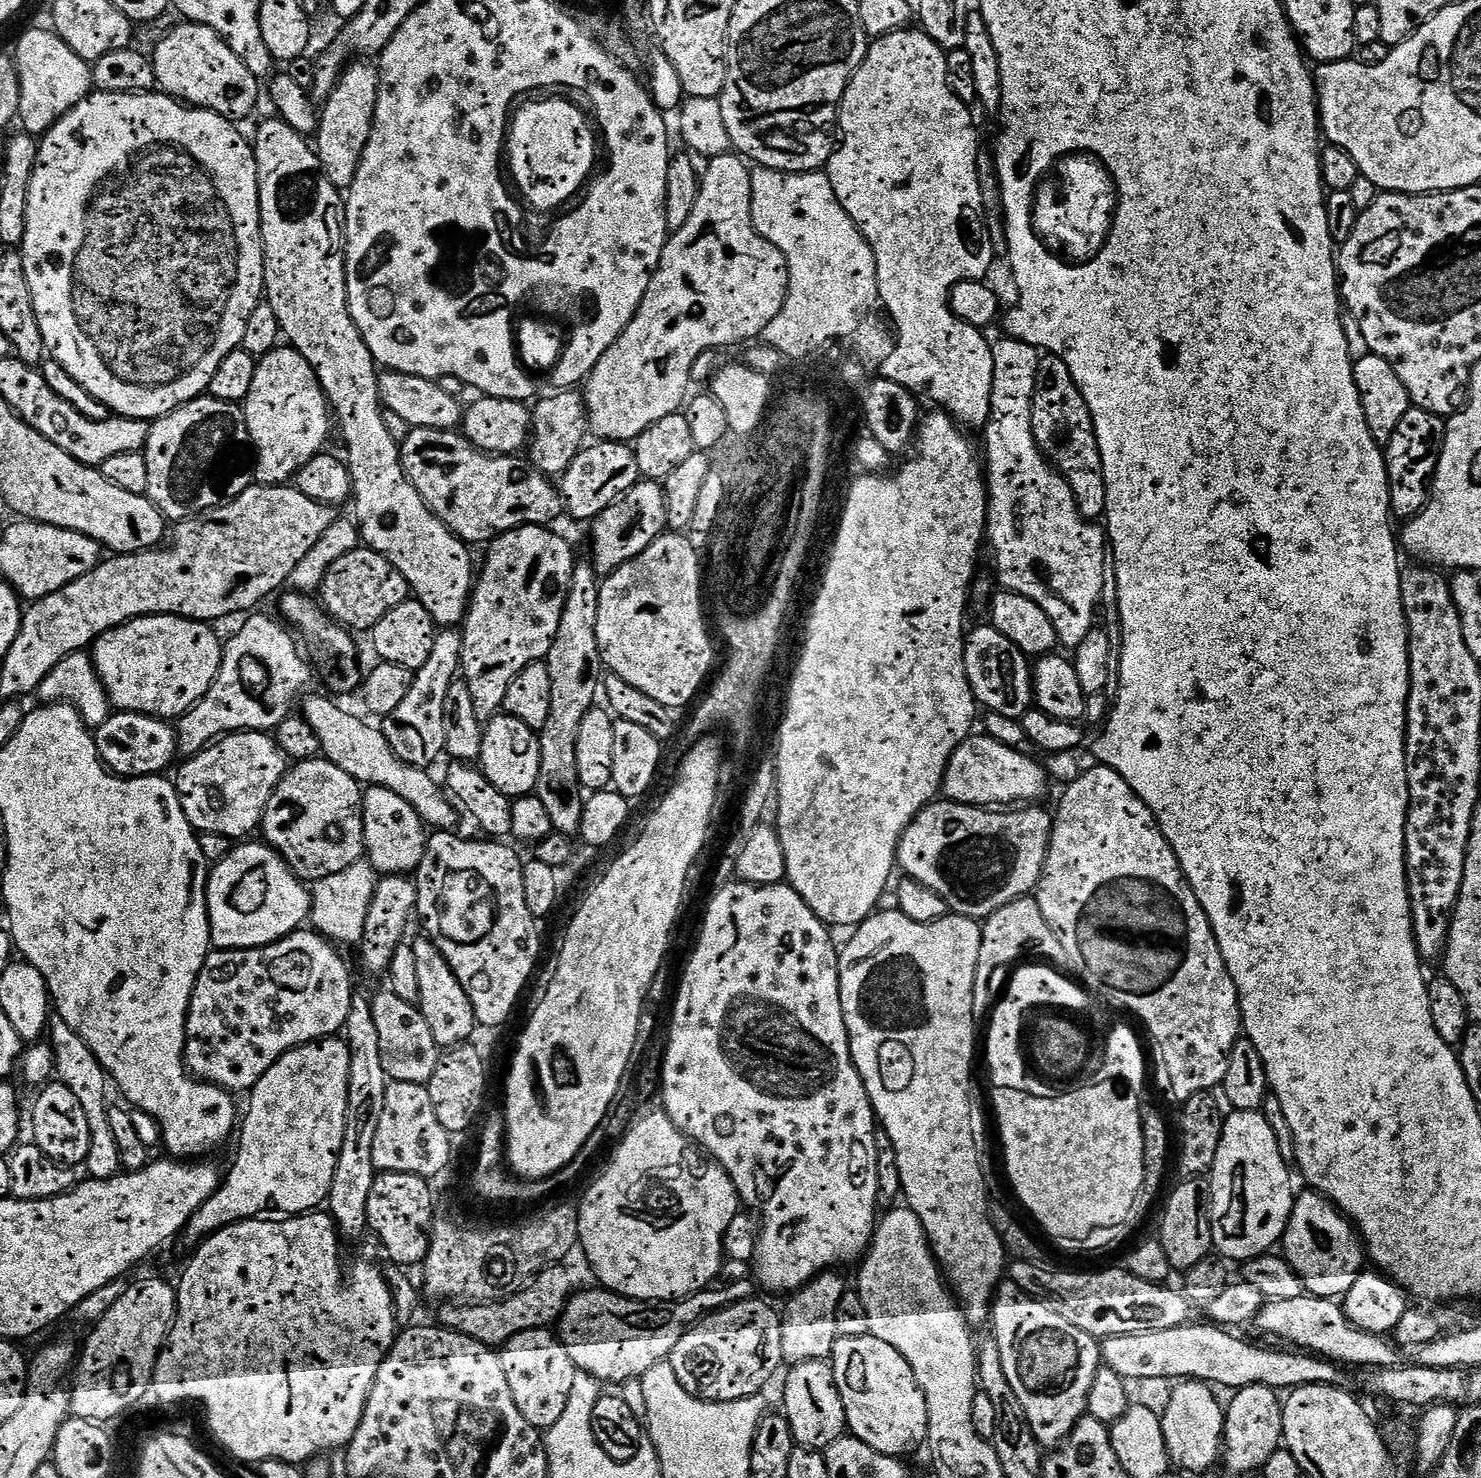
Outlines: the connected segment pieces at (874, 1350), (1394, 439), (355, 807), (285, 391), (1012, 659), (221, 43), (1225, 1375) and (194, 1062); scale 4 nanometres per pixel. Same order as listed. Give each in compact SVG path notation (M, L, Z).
M874 1335L839 1338L830 1357L832 1373L848 1419L847 1431L866 1446L887 1456L907 1457L911 1448L928 1438L926 1398L910 1370L910 1362L886 1342Z
M1413 406L1402 414L1402 422L1398 422L1398 430L1394 430L1384 452L1393 517L1400 519L1401 516L1401 521L1407 522L1428 504L1432 481L1436 479L1436 467L1444 449L1445 427L1445 417L1430 414L1430 410Z
M313 758L293 763L280 785L272 792L262 821L263 839L279 852L295 876L305 882L317 882L328 875L338 874L362 860L364 847L364 792L362 785L346 770L338 770L334 762Z
M278 346L274 351L268 352L267 355L259 359L253 385L250 386L250 393L242 407L254 449L253 477L259 485L275 487L287 483L295 477L310 458L319 455L323 449L321 447L325 444L328 436L330 406L313 368L295 348Z
M984 622L981 628L976 628L973 632L971 629L967 633L964 641L964 669L977 705L984 707L985 704L988 712L997 712L1011 720L1023 721L1025 714L1033 711L1034 668L1030 663L1030 658L1022 650L1018 650L1018 646L1014 646L1014 642L1010 642L1010 638L1006 638L1006 634L993 628L991 623Z
M180 22L173 32L168 32L156 44L156 53L151 53L150 59L154 66L154 74L159 91L171 96L191 107L205 108L220 116L227 116L233 121L240 122L243 116L248 116L256 108L260 96L262 100L261 81L244 65L242 58L230 50L225 40L213 28L204 24Z
M1189 1322L1174 1330L1154 1330L1142 1334L1110 1336L1102 1344L1102 1360L1107 1367L1129 1382L1135 1380L1172 1380L1171 1382L1207 1382L1239 1390L1266 1386L1277 1390L1301 1388L1307 1384L1343 1385L1339 1367L1329 1360L1303 1350L1275 1352L1259 1348L1248 1340L1231 1336L1231 1331L1211 1322Z
M297 930L291 936L284 936L274 944L267 944L264 948L238 948L235 950L212 950L204 960L200 975L196 978L196 989L192 992L192 1002L188 1006L188 1027L186 1029L186 1043L184 1046L184 1059L188 1065L189 1072L193 1077L199 1078L207 1083L216 1084L233 1094L251 1093L252 1087L259 1082L262 1074L274 1066L285 1054L293 1048L303 1048L306 1044L325 1038L332 1038L343 1029L346 1018L352 1009L352 976L344 965L344 960L335 952L333 945L324 936L315 931Z

